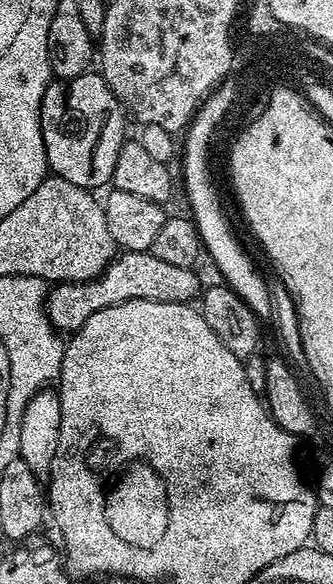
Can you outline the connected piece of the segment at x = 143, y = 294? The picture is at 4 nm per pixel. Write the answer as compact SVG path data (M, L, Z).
M120 251L115 259L107 265L107 269L96 280L86 280L84 284L56 283L47 294L47 315L51 318L51 327L63 334L76 332L92 314L97 314L105 306L113 306L130 300L144 300L145 302L173 302L174 304L191 304L201 296L198 271L195 268L182 268L164 262L152 252L125 252Z

